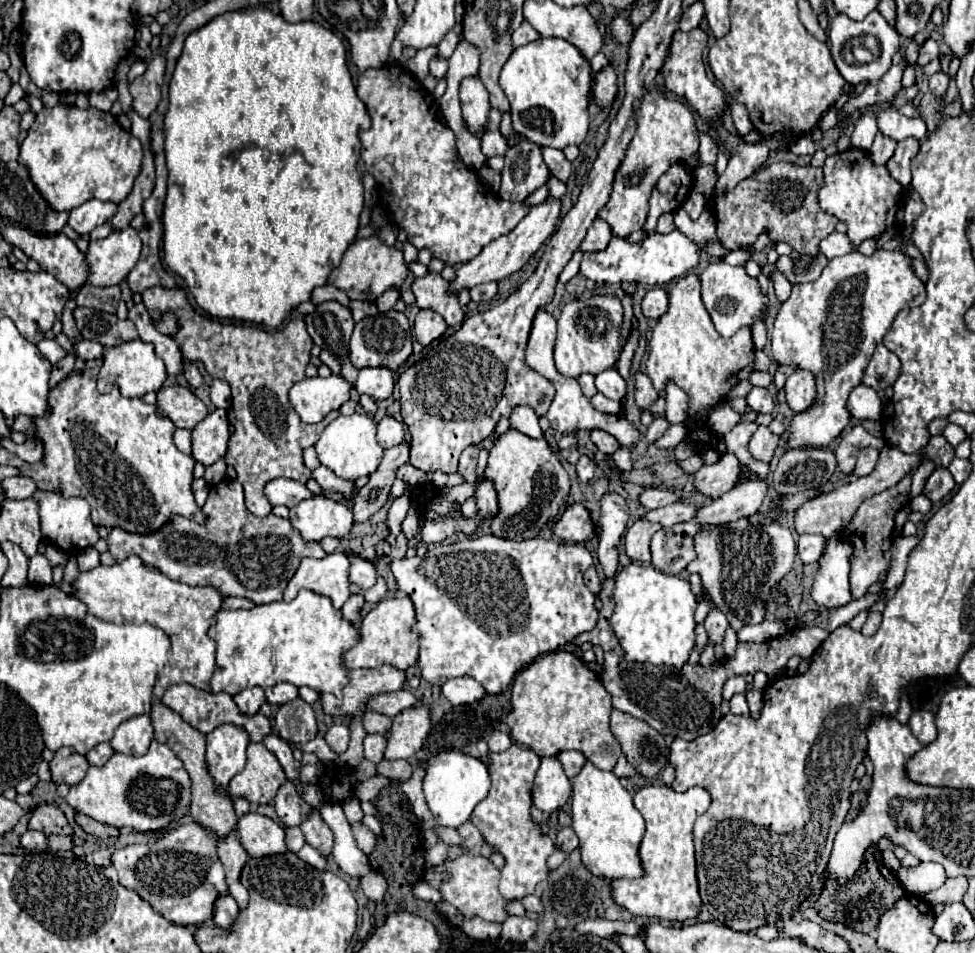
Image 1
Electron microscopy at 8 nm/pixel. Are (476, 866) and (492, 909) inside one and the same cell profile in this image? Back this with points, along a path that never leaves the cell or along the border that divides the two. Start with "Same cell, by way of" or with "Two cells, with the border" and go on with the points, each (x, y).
Same cell, by way of (485, 892)

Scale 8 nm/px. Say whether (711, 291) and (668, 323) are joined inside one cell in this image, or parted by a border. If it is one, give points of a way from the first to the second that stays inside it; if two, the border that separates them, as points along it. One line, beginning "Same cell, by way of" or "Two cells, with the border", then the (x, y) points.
Two cells, with the border (698, 276), (701, 283), (703, 304), (707, 312), (709, 312), (717, 332), (721, 336), (730, 338), (742, 327), (752, 327)

